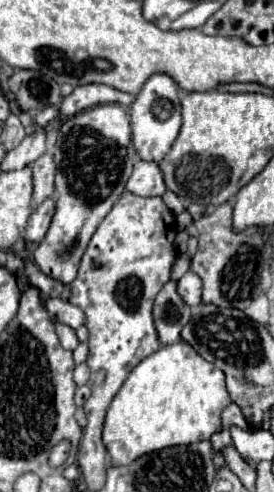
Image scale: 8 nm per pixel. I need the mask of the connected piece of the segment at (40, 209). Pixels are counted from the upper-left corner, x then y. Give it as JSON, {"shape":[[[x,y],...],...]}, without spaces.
{"shape":[[[48,197],[48,199],[44,199],[44,201],[34,209],[34,213],[30,215],[24,239],[26,239],[26,241],[32,241],[32,243],[42,241],[42,237],[46,235],[46,229],[50,227],[50,217],[52,217],[52,215],[54,215],[54,199]]]}

